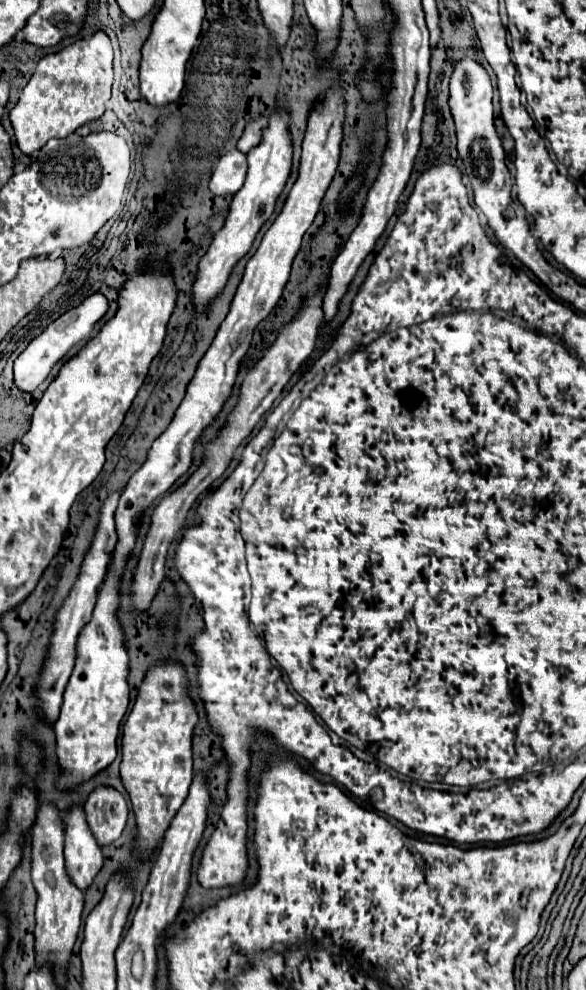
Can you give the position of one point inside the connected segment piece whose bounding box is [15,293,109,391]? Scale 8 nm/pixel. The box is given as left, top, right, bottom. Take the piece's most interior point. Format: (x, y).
(33, 365)

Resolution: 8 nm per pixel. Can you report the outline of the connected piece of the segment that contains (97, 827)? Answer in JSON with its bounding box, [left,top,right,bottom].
[85,785,127,845]

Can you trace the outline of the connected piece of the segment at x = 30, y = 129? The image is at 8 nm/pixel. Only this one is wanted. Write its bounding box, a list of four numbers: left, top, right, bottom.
[9,31,113,155]

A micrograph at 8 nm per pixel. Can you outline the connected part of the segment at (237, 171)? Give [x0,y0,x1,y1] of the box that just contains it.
[209,149,247,195]

